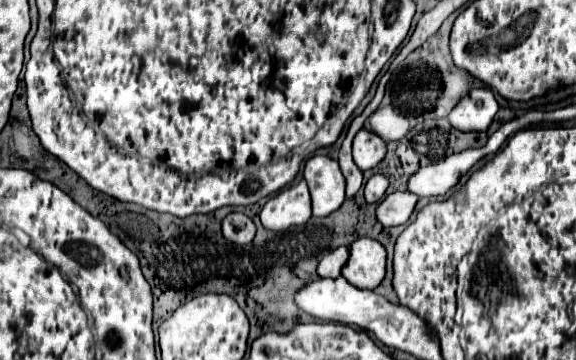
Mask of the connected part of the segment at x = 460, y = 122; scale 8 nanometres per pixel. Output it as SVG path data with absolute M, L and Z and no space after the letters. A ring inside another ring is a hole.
M471 89L469 95L461 97L461 101L453 107L449 113L449 121L459 131L485 131L495 113L499 109L499 103L491 89Z

